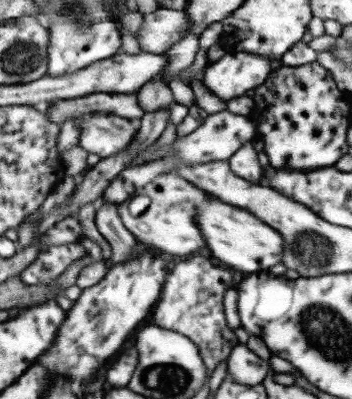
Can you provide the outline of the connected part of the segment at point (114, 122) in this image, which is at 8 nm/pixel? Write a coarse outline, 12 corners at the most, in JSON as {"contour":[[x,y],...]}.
{"contour":[[84,112],[80,146],[101,158],[130,148],[138,130],[106,112]]}

